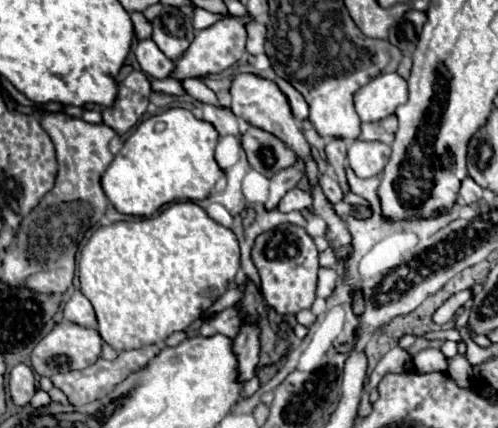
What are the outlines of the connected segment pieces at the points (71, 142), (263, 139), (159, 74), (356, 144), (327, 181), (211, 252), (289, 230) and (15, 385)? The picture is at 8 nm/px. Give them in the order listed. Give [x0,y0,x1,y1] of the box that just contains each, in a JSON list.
[[2,112,118,294],[242,126,296,178],[136,40,174,80],[348,140,390,178],[320,174,342,204],[78,202,240,352],[252,224,318,316],[8,364,36,406]]

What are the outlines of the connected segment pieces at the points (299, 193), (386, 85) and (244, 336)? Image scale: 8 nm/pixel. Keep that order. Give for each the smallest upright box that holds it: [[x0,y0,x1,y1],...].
[[278,188,312,212],[354,74,408,122],[234,322,260,382]]

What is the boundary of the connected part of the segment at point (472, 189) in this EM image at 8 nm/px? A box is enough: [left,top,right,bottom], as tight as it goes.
[460,178,482,204]

